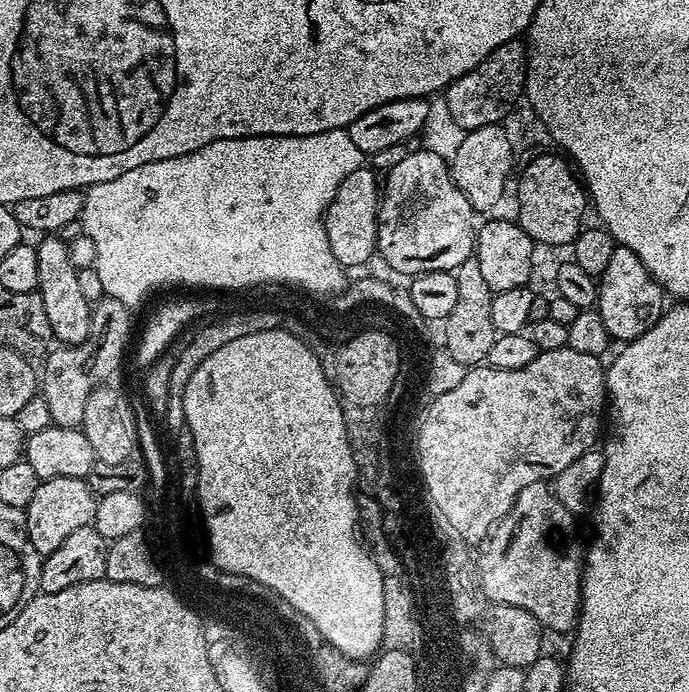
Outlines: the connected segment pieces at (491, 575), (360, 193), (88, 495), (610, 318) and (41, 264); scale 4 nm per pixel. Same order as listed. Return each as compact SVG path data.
M539 480L526 490L516 495L514 506L502 517L493 530L491 544L488 545L490 554L485 555L485 564L476 568L478 582L483 599L492 604L518 606L534 618L538 618L541 629L552 632L571 633L580 618L580 578L582 575L582 548L576 545L577 517L558 500L555 491L545 481Z
M368 166L354 170L354 174L346 174L346 178L342 178L342 186L338 186L324 212L324 217L329 220L329 231L335 234L335 244L340 246L340 260L349 270L356 270L359 264L364 264L371 256L377 255L376 235L382 184L378 176L376 180L375 175L377 173Z
M50 478L40 481L34 498L30 498L28 507L24 509L30 546L34 546L42 558L58 550L58 546L62 546L62 542L66 542L74 530L87 528L95 521L97 499L97 493L85 478Z
M617 247L610 254L606 270L598 277L598 311L613 341L627 342L646 334L666 311L666 293L660 283L648 273L642 258L634 250Z
M48 234L43 237L41 244L35 245L38 254L38 291L42 298L42 306L46 306L46 319L50 321L53 337L61 345L80 344L92 333L93 305L82 294L76 268L71 261L69 245L59 240L60 236Z

